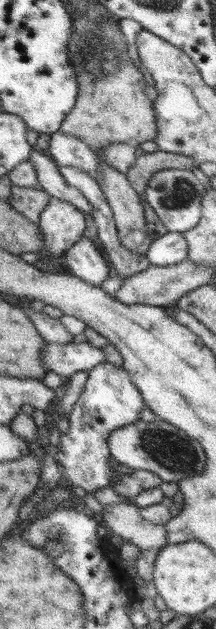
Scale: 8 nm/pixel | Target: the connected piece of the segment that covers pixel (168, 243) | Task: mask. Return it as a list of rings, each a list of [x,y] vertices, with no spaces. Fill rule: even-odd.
[[[167,232],[149,244],[145,257],[150,265],[170,266],[187,258],[187,240],[180,232]]]

